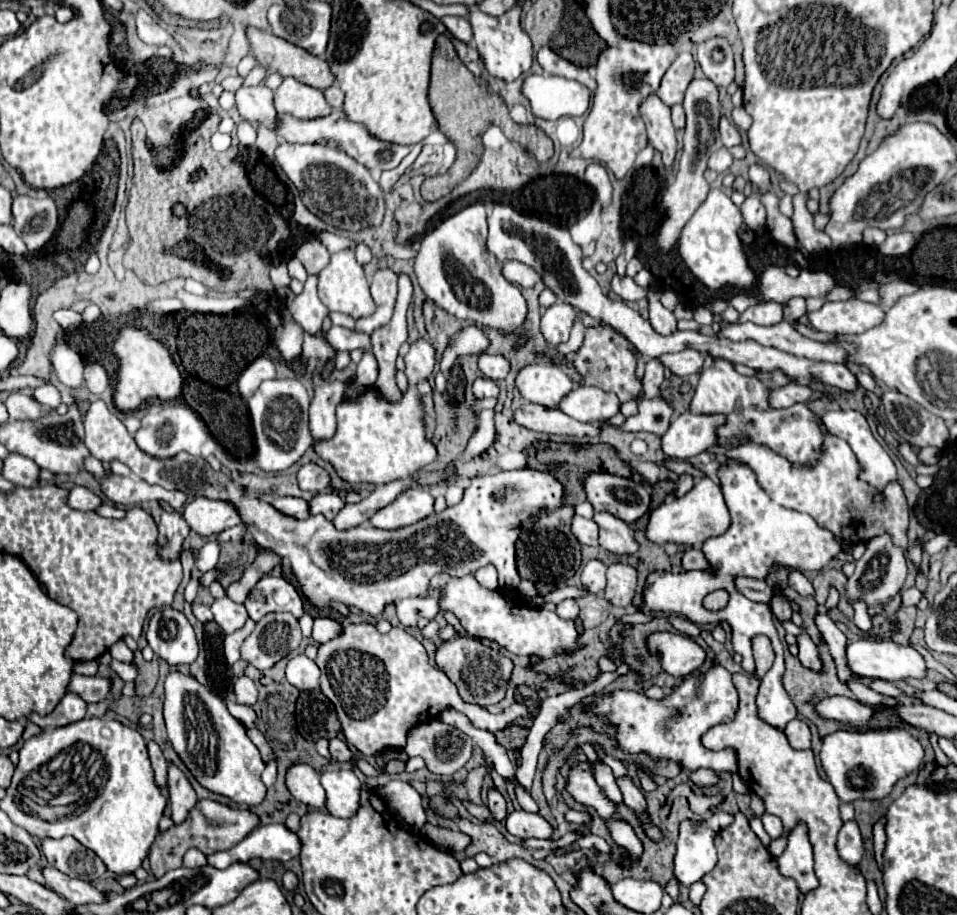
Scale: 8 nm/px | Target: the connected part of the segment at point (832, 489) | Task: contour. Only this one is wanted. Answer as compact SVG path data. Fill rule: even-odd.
M826 434L824 446L822 446L822 456L812 468L802 468L802 466L792 466L786 458L780 454L772 452L768 446L760 446L754 442L732 446L732 448L722 448L722 446L710 446L708 452L720 454L728 460L736 460L744 466L750 466L750 470L756 474L758 484L762 490L780 506L796 510L796 512L806 512L810 514L816 524L824 530L830 530L836 540L842 546L842 552L850 554L852 548L860 542L868 544L872 538L890 534L894 546L906 548L908 538L908 506L906 506L906 496L902 492L902 486L892 480L884 486L880 492L882 498L876 498L876 488L870 486L868 482L860 480L860 464L842 438L836 438L832 434Z

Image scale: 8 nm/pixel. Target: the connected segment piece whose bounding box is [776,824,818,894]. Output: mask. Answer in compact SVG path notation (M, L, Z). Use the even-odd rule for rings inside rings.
M802 824L792 830L792 834L788 836L788 846L776 862L778 862L780 874L786 878L792 878L802 894L808 894L814 888L818 888L818 878L812 868L814 864L812 846L810 846L806 828Z

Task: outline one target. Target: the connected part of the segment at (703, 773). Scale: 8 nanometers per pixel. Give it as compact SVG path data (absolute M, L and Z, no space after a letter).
M698 770L698 772L690 774L690 780L698 786L712 786L712 784L716 784L718 778L716 778L716 772L712 772L712 770Z

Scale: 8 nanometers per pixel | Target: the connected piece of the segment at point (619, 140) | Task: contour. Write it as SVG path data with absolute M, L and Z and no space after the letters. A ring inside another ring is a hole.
M618 36L616 46L604 48L596 62L598 88L594 92L592 110L584 120L584 140L572 150L572 156L594 158L612 170L616 178L622 178L634 164L638 148L642 150L648 144L640 106L650 94L656 94L664 72L676 56L672 44L646 44L626 36Z

